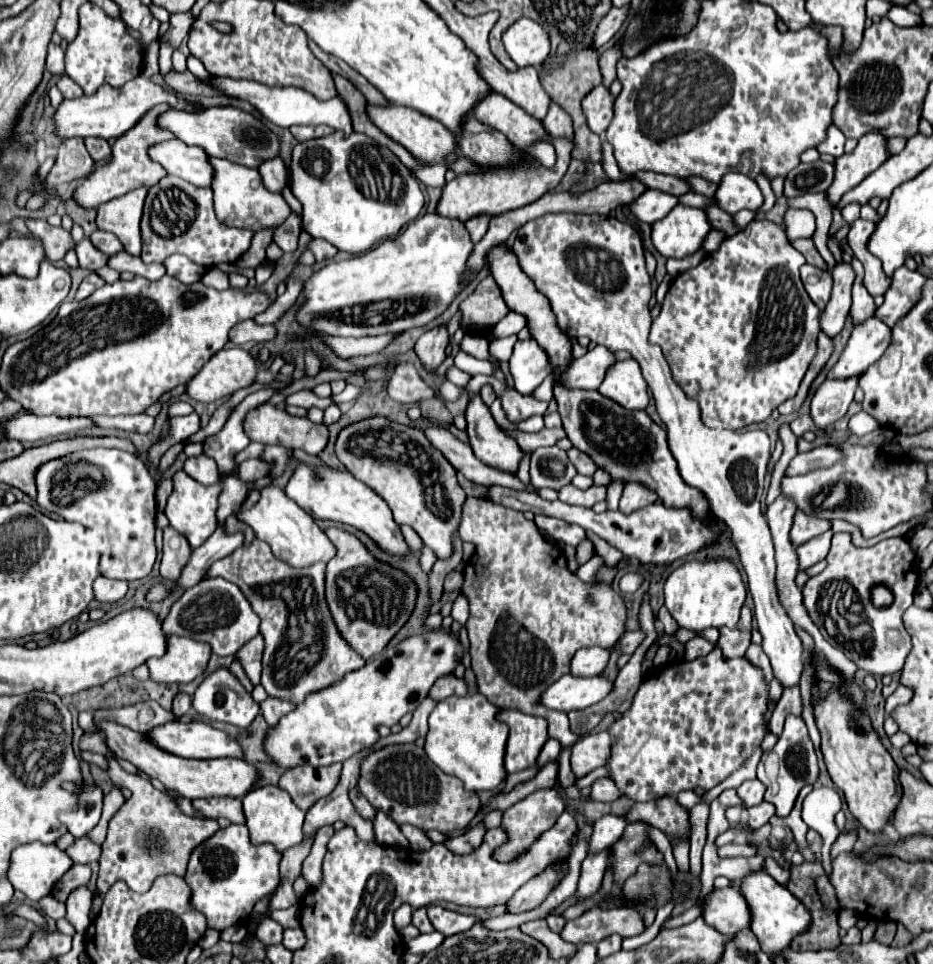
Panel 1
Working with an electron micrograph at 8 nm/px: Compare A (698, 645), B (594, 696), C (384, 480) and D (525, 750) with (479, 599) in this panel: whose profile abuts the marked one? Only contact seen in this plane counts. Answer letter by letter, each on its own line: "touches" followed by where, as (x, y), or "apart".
A: apart
B: touches (546, 689)
C: touches (461, 514)
D: touches (531, 715)

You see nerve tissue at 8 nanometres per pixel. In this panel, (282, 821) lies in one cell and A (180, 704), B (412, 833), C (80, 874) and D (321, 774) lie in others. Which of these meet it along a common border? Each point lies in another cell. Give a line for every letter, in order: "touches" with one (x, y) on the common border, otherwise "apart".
A: apart
B: apart
C: apart
D: touches (291, 798)

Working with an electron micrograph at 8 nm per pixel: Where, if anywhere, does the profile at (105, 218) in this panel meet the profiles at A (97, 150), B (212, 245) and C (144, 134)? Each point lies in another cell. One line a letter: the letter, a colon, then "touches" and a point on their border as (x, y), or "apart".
A: apart
B: touches (140, 223)
C: touches (122, 195)

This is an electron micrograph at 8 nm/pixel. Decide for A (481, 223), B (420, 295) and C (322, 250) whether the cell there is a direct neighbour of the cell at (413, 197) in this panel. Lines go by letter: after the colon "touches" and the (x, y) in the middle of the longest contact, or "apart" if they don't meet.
A: apart
B: touches (376, 244)
C: touches (327, 241)

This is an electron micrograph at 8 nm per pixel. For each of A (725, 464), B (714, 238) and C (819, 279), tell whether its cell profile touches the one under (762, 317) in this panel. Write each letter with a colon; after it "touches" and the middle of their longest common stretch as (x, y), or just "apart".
A: touches (684, 391)
B: touches (718, 247)
C: touches (805, 289)

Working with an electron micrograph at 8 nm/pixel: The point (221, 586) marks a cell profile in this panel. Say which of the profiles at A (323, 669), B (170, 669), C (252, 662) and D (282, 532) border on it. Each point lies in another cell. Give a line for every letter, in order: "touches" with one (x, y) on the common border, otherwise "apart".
A: touches (243, 595)
B: touches (194, 639)
C: touches (246, 643)
D: apart

